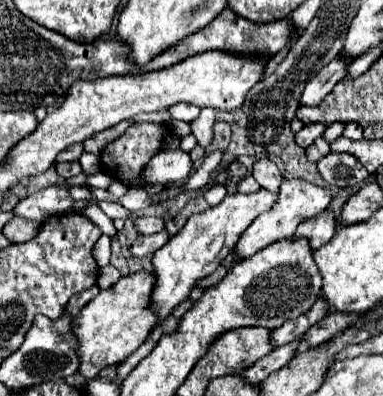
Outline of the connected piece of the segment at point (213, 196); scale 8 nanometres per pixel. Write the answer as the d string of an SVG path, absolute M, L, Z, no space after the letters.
M217 183L211 189L204 193L204 198L210 207L218 205L226 196L227 190L224 185Z

